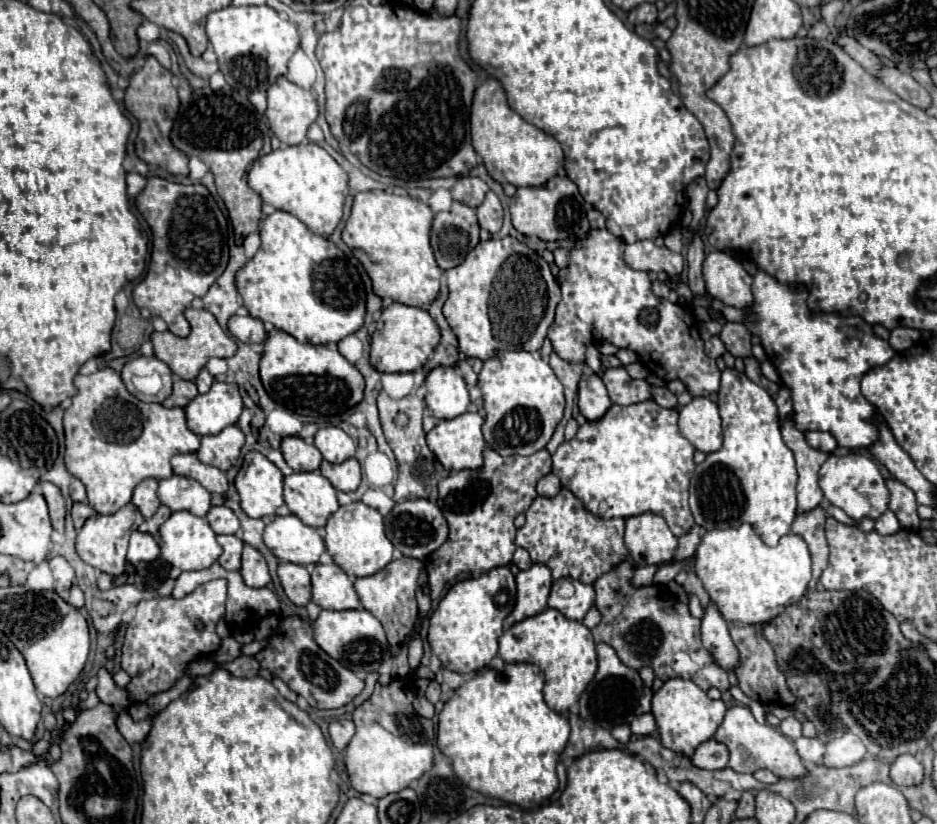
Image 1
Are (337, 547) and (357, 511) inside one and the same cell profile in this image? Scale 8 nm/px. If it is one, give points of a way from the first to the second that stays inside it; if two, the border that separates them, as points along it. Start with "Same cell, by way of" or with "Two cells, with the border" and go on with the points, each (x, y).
Same cell, by way of (349, 535)

